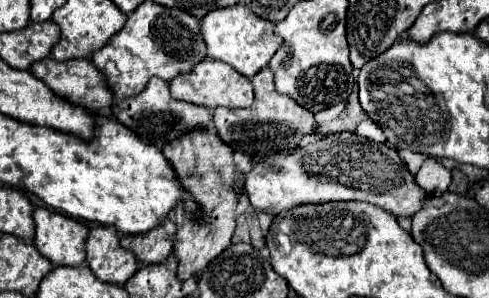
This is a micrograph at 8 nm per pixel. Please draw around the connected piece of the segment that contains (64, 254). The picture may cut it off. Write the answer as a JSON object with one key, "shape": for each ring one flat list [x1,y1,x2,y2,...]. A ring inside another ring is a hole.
{"shape":[[37,207,33,213,35,221,35,247,43,257,57,265,81,265,85,261,83,241,89,229,63,213,47,207]]}

